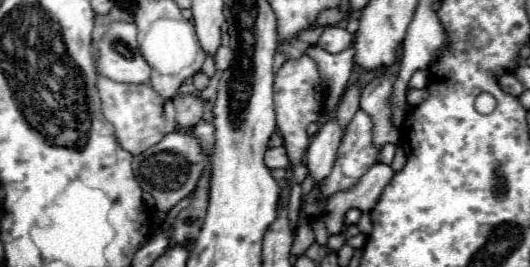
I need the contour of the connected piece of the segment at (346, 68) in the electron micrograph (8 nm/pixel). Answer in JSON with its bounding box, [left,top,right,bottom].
[279,42,355,108]

